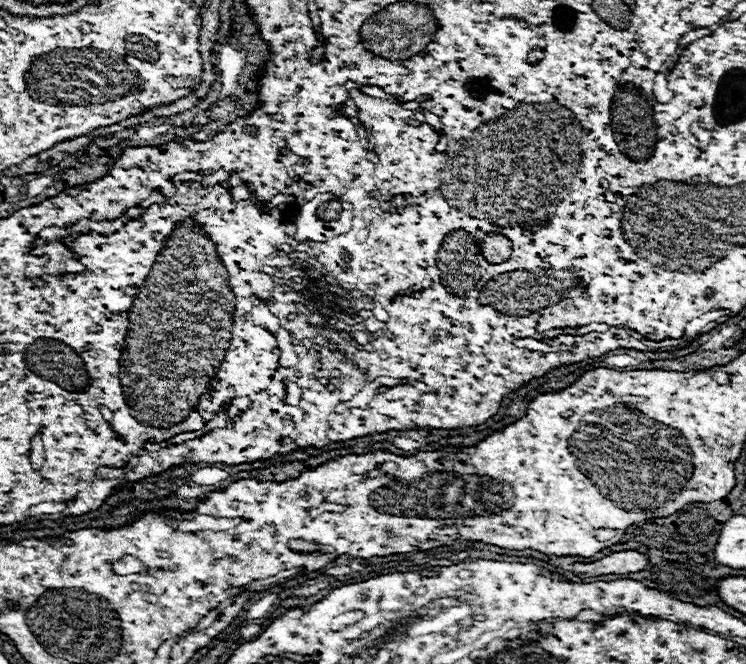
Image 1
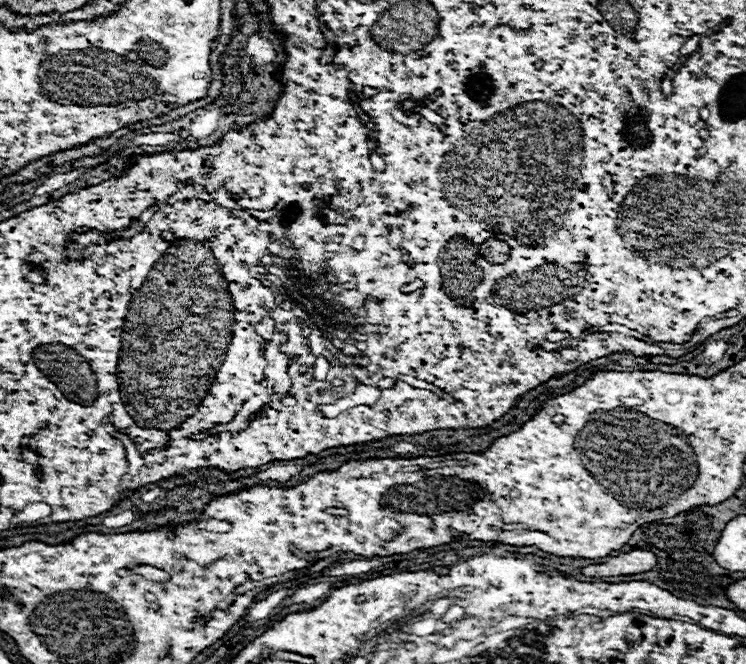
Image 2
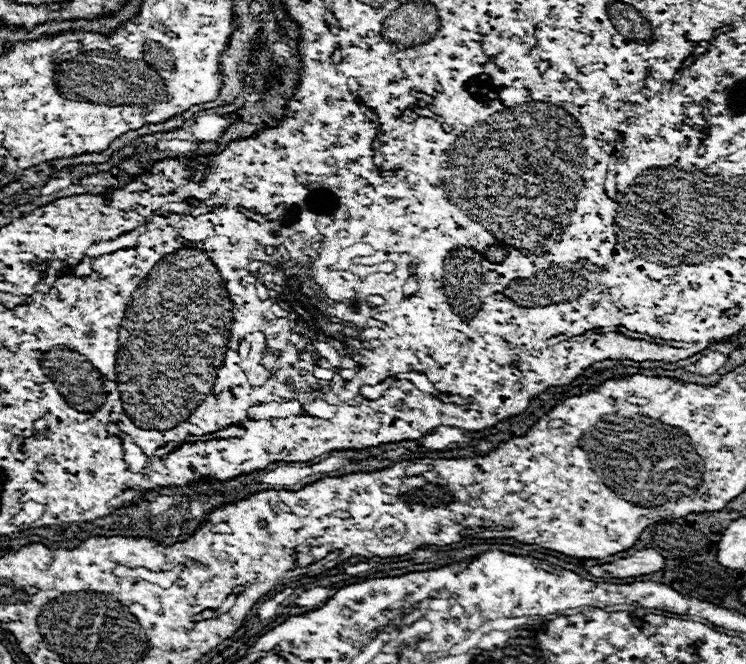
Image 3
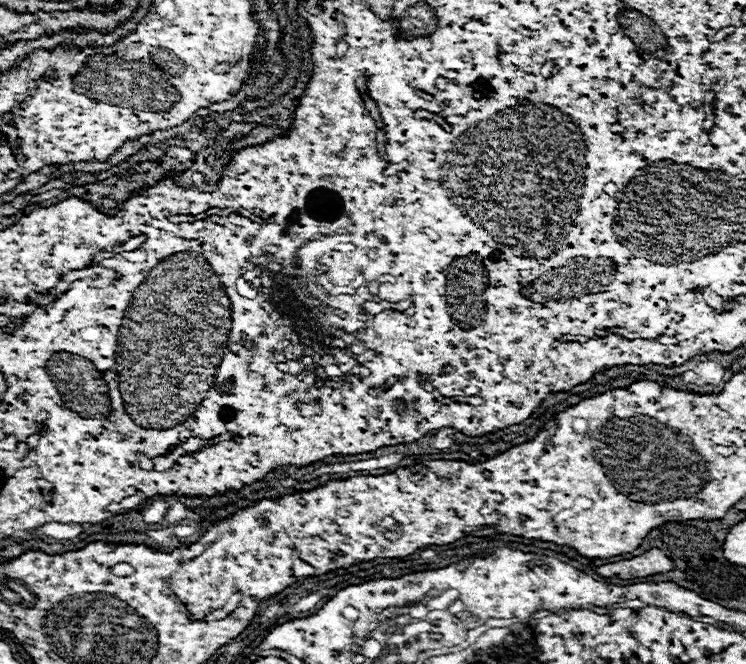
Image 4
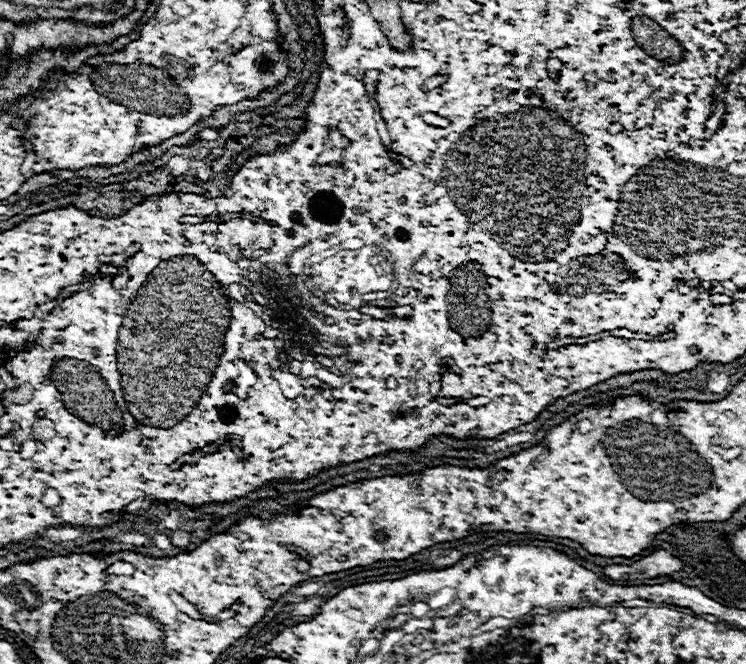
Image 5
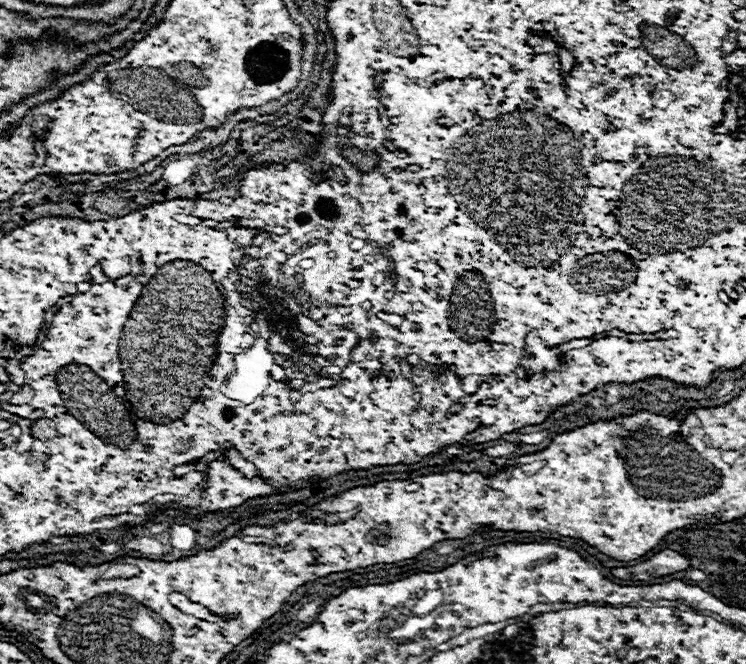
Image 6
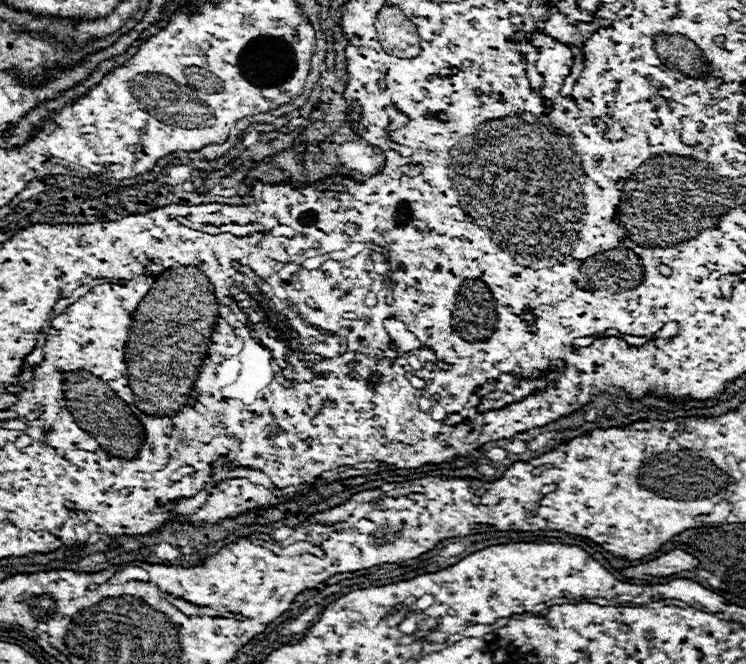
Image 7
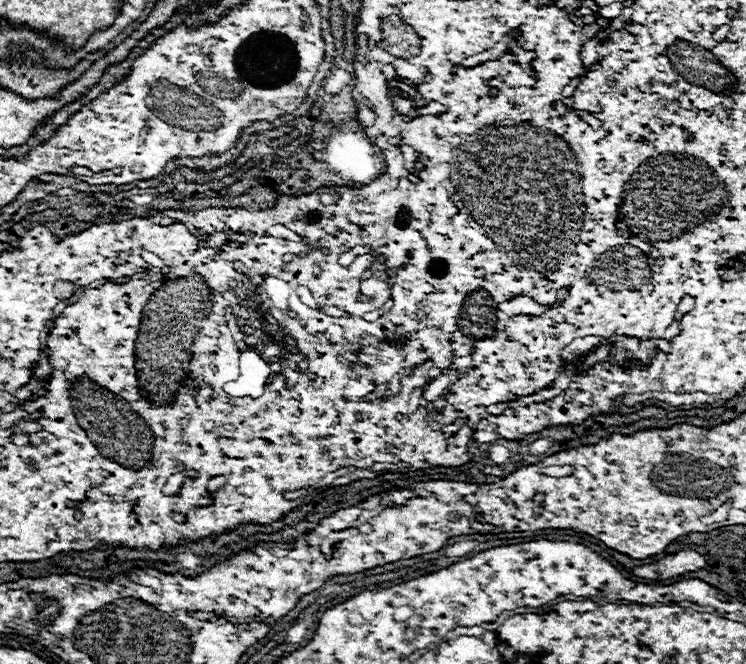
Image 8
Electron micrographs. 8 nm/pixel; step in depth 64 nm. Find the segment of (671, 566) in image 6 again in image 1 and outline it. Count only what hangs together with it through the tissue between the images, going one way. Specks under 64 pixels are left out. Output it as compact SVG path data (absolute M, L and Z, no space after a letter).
M624 550L624 552L614 552L608 554L596 562L576 562L572 564L572 572L580 578L588 578L588 576L602 576L602 574L632 574L632 572L640 572L644 570L648 564L648 558L640 552L634 550Z

